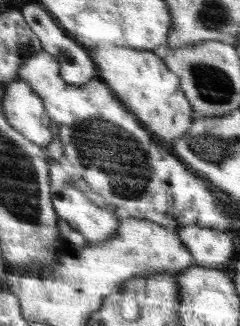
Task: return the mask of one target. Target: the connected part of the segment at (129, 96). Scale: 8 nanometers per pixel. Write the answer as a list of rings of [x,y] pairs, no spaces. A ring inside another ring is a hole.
[[[97,45],[88,49],[91,50],[91,58],[98,64],[100,80],[147,126],[147,130],[155,133],[155,137],[164,145],[172,148],[174,142],[191,128],[197,113],[182,90],[181,80],[169,69],[165,59],[156,51],[131,47]]]

